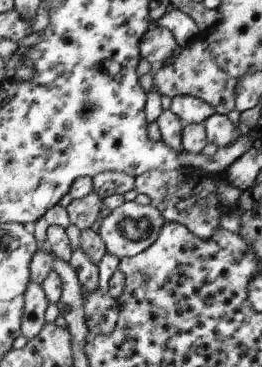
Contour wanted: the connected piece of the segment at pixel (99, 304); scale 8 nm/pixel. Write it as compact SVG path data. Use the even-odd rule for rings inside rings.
M99 288L88 295L84 294L84 313L91 334L113 333L118 321L118 312L118 302Z

